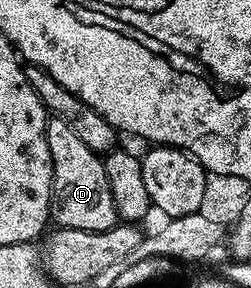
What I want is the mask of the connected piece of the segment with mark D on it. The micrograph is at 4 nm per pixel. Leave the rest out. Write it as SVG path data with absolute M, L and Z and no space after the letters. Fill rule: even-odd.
M55 115L49 116L48 119L46 143L50 147L50 155L52 156L51 220L57 221L55 224L61 229L77 229L78 231L94 231L95 233L106 231L117 225L114 195L110 195L110 179L106 175L103 156L90 151L90 147L86 147L86 143L82 143L82 139L78 139L78 135L74 135L74 127L70 127L70 123L66 123Z

